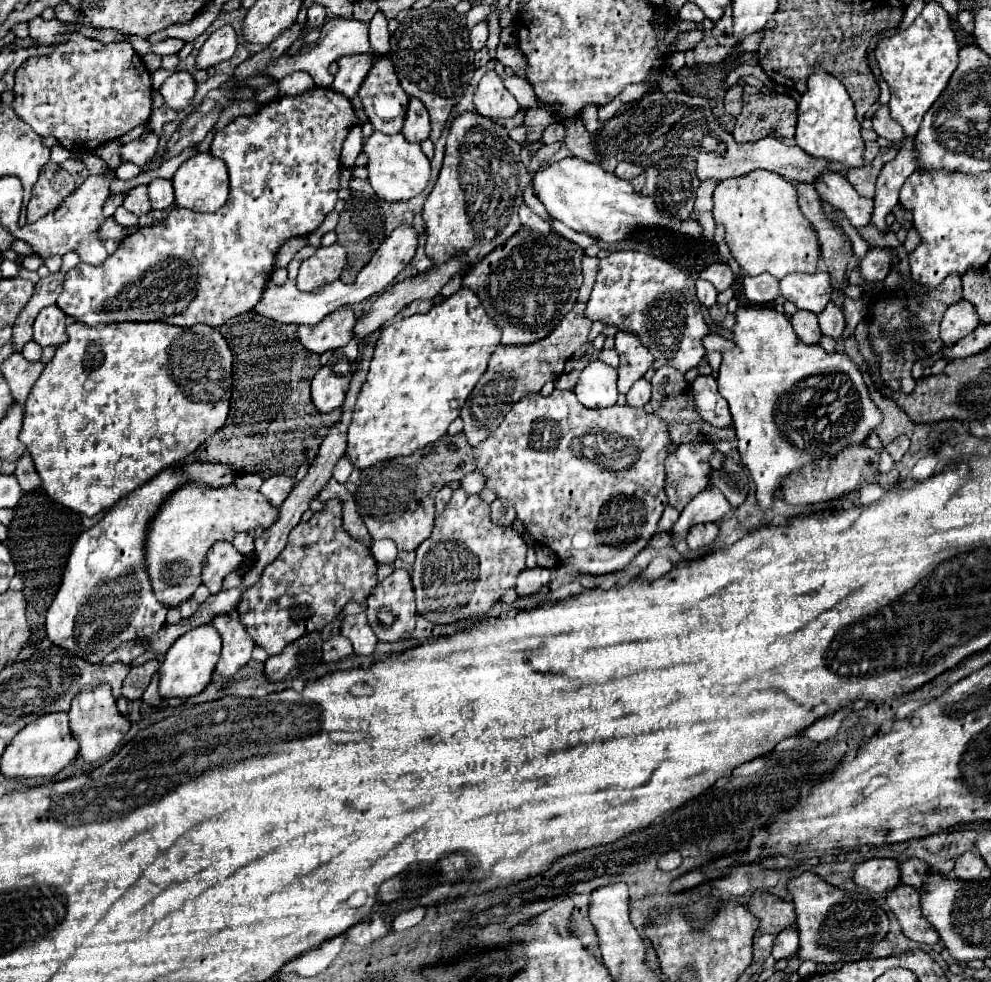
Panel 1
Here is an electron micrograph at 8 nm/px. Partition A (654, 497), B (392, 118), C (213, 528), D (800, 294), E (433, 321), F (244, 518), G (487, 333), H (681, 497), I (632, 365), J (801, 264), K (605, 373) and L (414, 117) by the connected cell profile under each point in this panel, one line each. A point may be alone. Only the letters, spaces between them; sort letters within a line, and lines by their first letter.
A
B
C F
D
E G
H
I
J
K
L

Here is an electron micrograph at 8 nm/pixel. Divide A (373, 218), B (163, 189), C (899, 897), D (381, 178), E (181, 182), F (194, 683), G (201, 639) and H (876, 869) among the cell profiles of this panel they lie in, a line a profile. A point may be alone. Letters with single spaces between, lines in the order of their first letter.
A
B
C
D
E
F G
H

